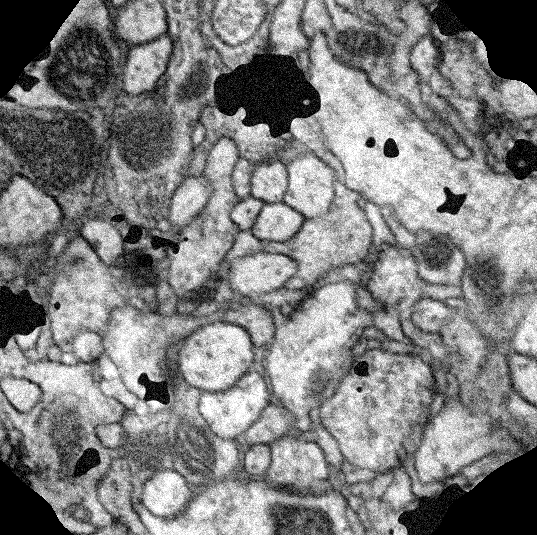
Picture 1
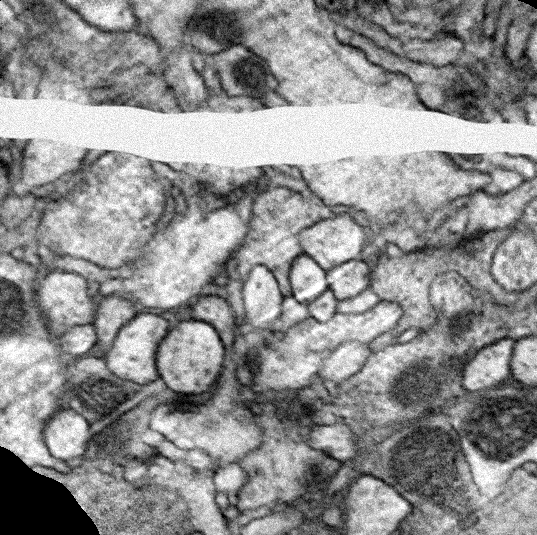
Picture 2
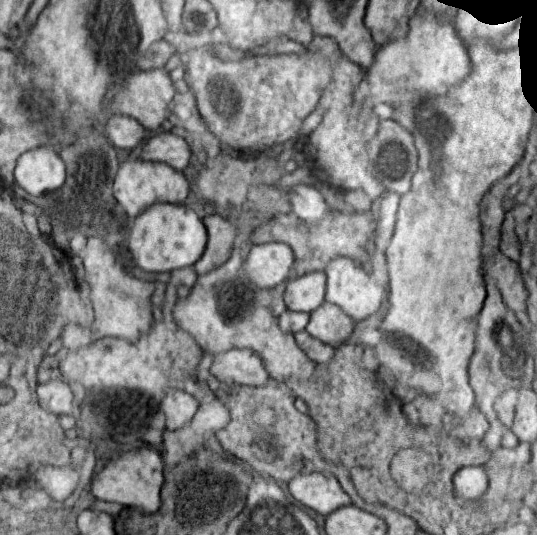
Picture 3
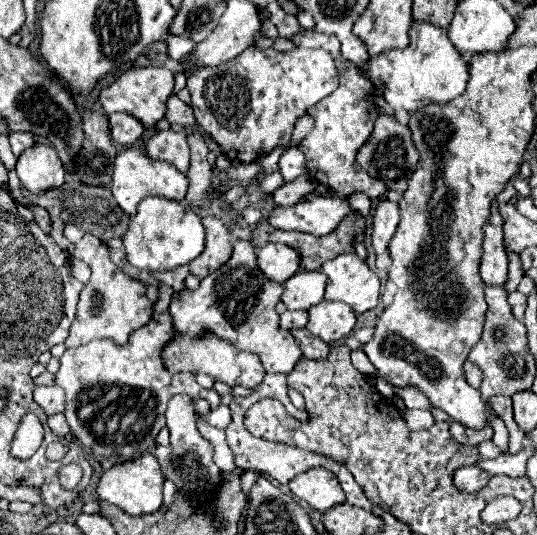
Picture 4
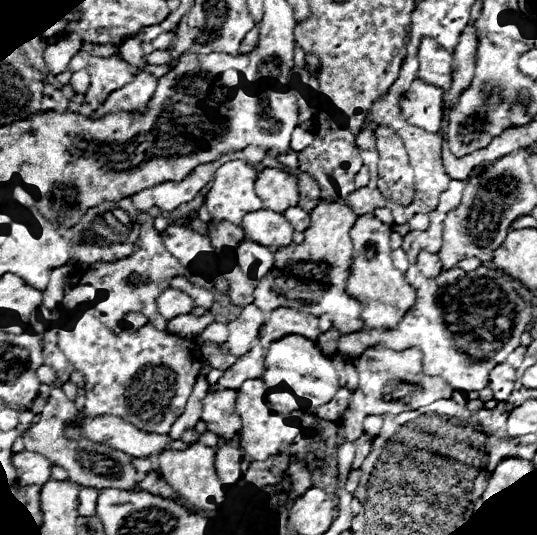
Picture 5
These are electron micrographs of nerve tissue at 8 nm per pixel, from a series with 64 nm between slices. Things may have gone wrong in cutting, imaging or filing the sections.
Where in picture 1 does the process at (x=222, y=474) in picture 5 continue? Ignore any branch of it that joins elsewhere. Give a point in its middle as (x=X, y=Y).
(x=256, y=461)

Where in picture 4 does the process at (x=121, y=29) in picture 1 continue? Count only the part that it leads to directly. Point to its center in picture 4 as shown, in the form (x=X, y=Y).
(x=345, y=521)

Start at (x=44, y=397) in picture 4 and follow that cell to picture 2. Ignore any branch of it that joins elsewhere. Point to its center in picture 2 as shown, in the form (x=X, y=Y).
(x=276, y=524)

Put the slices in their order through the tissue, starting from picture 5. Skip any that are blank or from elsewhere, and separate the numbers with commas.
5, 4, 3, 2, 1

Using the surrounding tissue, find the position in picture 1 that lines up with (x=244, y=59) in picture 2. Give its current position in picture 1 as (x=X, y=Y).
(x=449, y=255)

